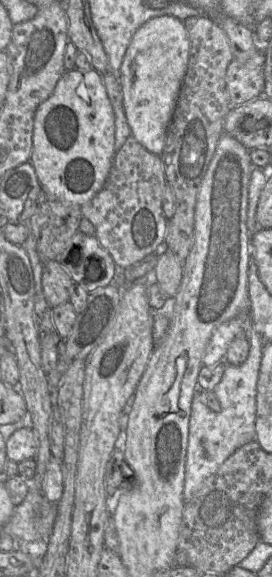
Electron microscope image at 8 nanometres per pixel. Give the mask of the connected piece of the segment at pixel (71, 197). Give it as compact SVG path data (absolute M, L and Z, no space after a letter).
M94 68L66 71L52 94L36 110L33 127L32 163L43 191L63 204L81 206L103 187L115 156L115 117L102 75Z

